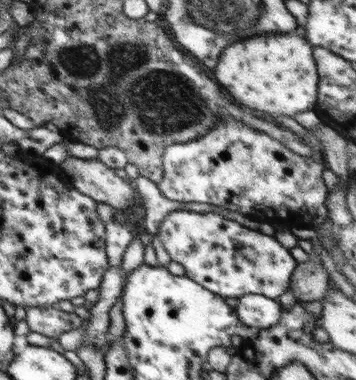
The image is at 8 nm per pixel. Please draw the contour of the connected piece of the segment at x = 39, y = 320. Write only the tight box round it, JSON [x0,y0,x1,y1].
[26,306,84,339]

